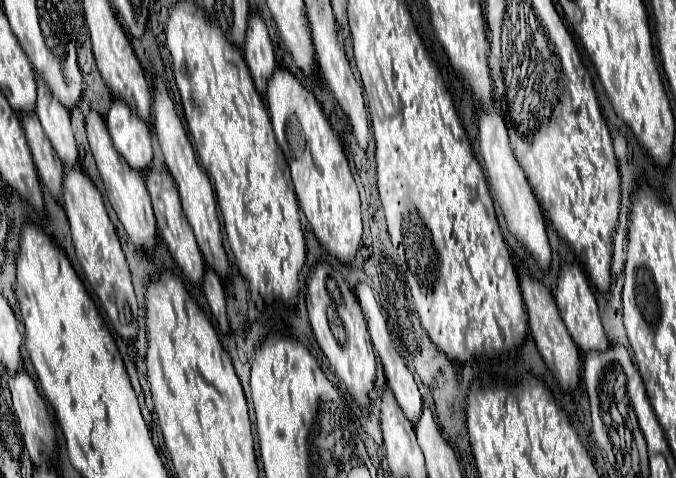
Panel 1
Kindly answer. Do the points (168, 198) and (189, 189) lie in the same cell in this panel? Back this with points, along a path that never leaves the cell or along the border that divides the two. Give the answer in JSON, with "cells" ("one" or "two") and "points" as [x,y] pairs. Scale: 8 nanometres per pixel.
{"cells":"two","points":[[164,168],[169,171],[175,180],[178,192],[180,193],[184,214],[196,237],[196,242],[204,257],[207,268]]}

